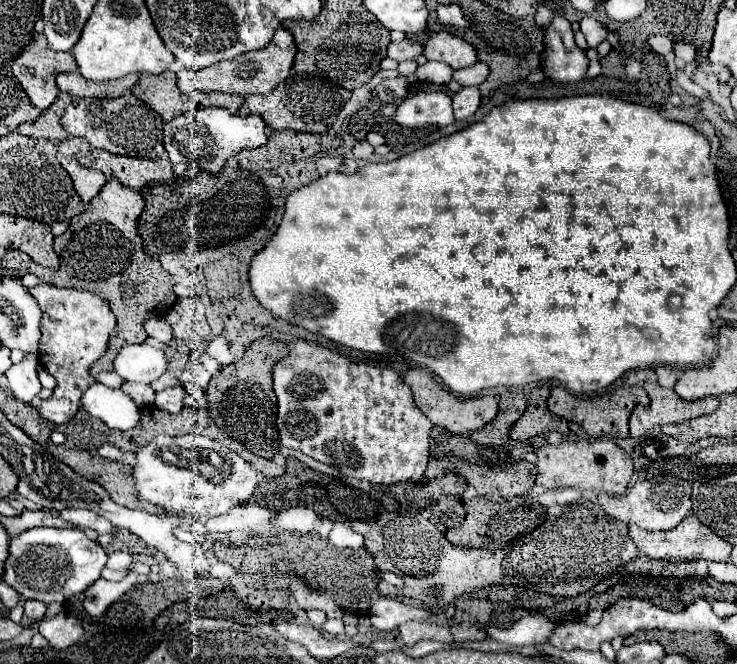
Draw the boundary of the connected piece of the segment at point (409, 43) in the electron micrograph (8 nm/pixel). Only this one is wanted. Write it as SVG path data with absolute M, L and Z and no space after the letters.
M407 37L399 43L391 43L387 49L387 55L395 61L411 61L411 59L419 57L421 53L423 53L423 47L417 41L407 39Z

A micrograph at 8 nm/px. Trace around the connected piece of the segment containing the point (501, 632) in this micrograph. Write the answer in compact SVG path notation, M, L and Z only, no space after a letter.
M533 613L527 617L521 617L513 627L509 629L495 629L495 627L483 627L491 639L509 643L509 645L543 645L549 643L551 633L559 627L559 623L551 621L545 613Z

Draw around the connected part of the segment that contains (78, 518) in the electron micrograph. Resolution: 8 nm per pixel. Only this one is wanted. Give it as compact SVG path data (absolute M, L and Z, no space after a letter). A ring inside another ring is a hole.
M65 509L61 513L63 519L71 521L73 525L81 525L81 527L89 527L93 531L97 531L99 535L103 533L109 533L109 535L115 535L115 527L111 521L103 519L101 515L97 515L95 511L89 511L89 509Z

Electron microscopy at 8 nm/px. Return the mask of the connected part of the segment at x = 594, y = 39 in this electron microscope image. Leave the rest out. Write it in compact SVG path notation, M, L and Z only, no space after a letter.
M593 17L581 19L581 33L585 35L589 47L597 47L601 41L607 39L607 29L599 21L595 21Z

